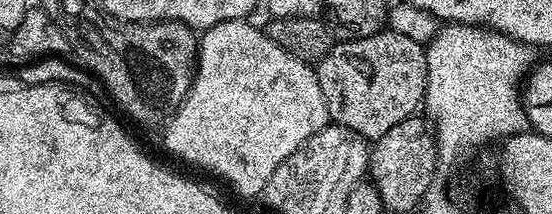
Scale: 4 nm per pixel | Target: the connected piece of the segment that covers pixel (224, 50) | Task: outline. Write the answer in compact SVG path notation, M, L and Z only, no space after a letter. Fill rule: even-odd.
M237 20L214 24L199 35L192 89L163 123L164 146L174 157L192 166L213 170L238 193L260 196L278 164L306 144L306 140L310 140L310 136L323 126L329 125L330 119L315 69L278 48L278 44L274 44L261 27L259 30L250 23L248 20Z

